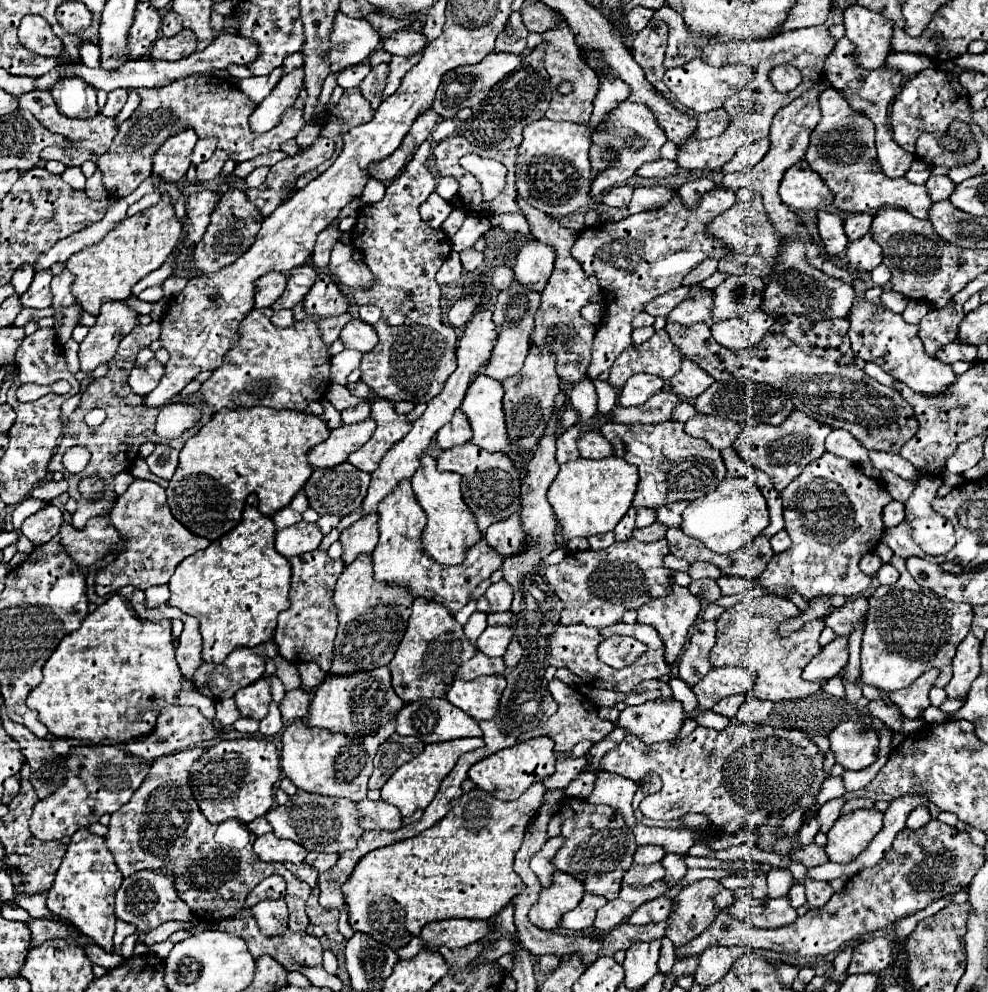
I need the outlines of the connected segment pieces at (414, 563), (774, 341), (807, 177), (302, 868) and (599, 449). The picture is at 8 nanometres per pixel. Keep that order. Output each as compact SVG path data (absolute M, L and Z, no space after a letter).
M410 480L400 482L398 490L380 502L378 514L380 542L372 554L374 580L390 586L404 586L412 598L434 600L446 606L452 614L458 614L460 608L468 604L474 588L502 566L504 558L494 548L490 548L484 538L466 550L466 558L461 565L442 566L430 558L420 544L424 514L418 508L418 502L414 502L414 494L410 494Z
M782 316L764 334L764 338L746 350L730 350L720 346L706 324L692 328L666 324L672 344L682 358L696 362L718 382L732 378L748 378L752 382L770 384L794 398L794 406L814 420L832 428L850 432L868 450L884 450L898 454L900 448L918 430L918 422L908 402L894 388L882 386L868 378L854 362L854 352L848 340L850 322L846 318L834 322L810 322L802 316Z
M802 160L786 170L780 182L780 200L792 210L822 210L830 206L832 196L808 162Z
M286 862L284 864L296 878L300 878L302 882L306 882L306 884L310 884L310 886L314 886L316 882L318 882L318 872L310 866L310 864L306 864L306 862L302 862L302 864L290 864L290 862Z
M592 430L586 432L580 440L578 440L578 448L580 448L580 456L582 458L606 458L614 454L614 446L602 436L600 430Z

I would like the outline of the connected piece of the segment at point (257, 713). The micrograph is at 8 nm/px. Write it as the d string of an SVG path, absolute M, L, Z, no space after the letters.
M260 678L258 682L246 686L244 690L238 690L238 694L234 696L234 702L236 702L236 708L240 710L240 716L262 720L266 716L270 698L272 694L270 694L268 680Z

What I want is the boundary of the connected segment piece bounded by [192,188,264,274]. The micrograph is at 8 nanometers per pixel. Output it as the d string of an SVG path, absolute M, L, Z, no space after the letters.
M238 188L226 190L220 196L216 210L212 212L212 220L204 232L204 238L194 248L194 254L192 254L194 274L214 274L214 272L222 270L224 266L232 264L238 256L242 256L246 252L246 248L252 246L262 220L264 218L258 214L258 210L254 210L254 206L250 206L250 202L246 202L246 194L242 190L238 190Z

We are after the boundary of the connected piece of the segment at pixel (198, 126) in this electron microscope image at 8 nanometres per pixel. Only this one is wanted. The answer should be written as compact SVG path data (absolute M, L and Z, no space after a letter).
M188 76L164 88L154 88L154 90L140 88L138 94L142 98L140 106L126 122L120 124L120 130L114 136L110 150L102 154L102 158L98 158L96 162L98 170L102 172L104 188L112 198L124 198L132 194L140 186L140 182L152 174L152 156L160 148L160 144L172 134L178 134L178 130L184 130L186 126L192 126L198 138L206 136L218 138L220 164L212 162L198 164L196 178L202 182L212 182L214 178L218 178L228 156L234 156L236 162L244 162L268 154L272 150L280 150L280 146L286 140L296 138L296 134L304 126L302 112L290 108L286 112L286 118L282 118L282 122L274 130L270 130L270 134L254 136L248 128L248 116L254 112L254 106L250 106L250 102L242 98L236 86L216 76Z

